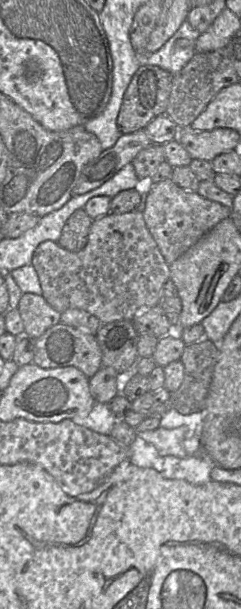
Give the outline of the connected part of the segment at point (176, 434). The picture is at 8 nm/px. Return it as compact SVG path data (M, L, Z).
M182 425L173 429L158 427L154 430L138 432L137 436L145 442L152 444L160 456L171 455L178 458L185 458L190 456L184 447L187 432L188 427Z

